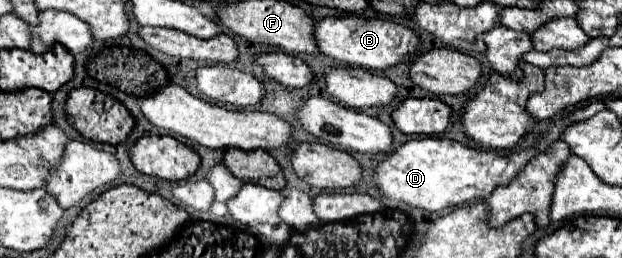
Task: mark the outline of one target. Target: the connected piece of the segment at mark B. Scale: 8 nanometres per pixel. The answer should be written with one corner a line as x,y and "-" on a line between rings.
343,16
343,18
321,18
315,22
315,42
321,54
333,58
337,64
359,66
367,70
391,68
409,58
419,46
419,38
407,26
401,26
391,20
379,18
361,18
361,16

